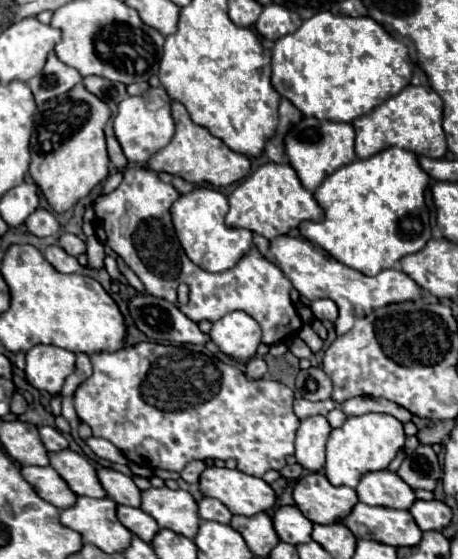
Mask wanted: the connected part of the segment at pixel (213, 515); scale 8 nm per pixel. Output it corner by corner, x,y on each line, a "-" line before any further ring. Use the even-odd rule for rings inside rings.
201,498
197,502
197,512
199,512
199,518
203,518
203,520
215,520
221,524
229,524
229,520
231,520
229,508
215,498

